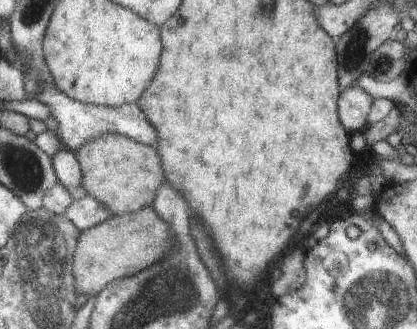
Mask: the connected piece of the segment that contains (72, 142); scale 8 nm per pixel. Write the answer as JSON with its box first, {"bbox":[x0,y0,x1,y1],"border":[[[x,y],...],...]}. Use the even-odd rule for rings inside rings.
{"bbox":[37,85,156,152],"border":[[[40,85],[40,94],[37,100],[51,106],[51,116],[59,122],[55,134],[63,143],[64,148],[72,152],[78,146],[81,146],[81,143],[103,133],[115,133],[147,146],[154,148],[156,146],[156,130],[145,120],[137,103],[123,103],[114,107],[86,105],[66,97],[62,92],[55,89],[54,86],[45,87],[44,85]]]}

